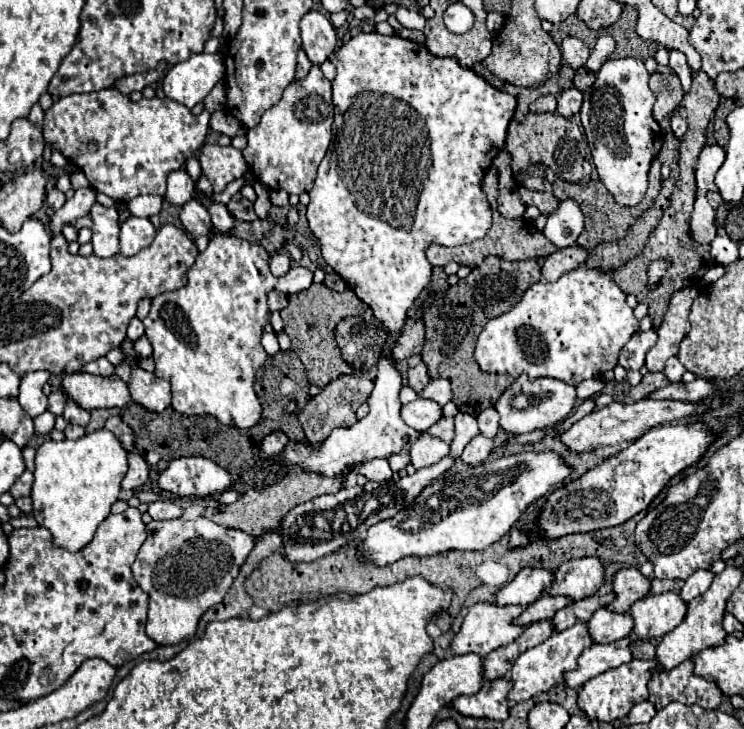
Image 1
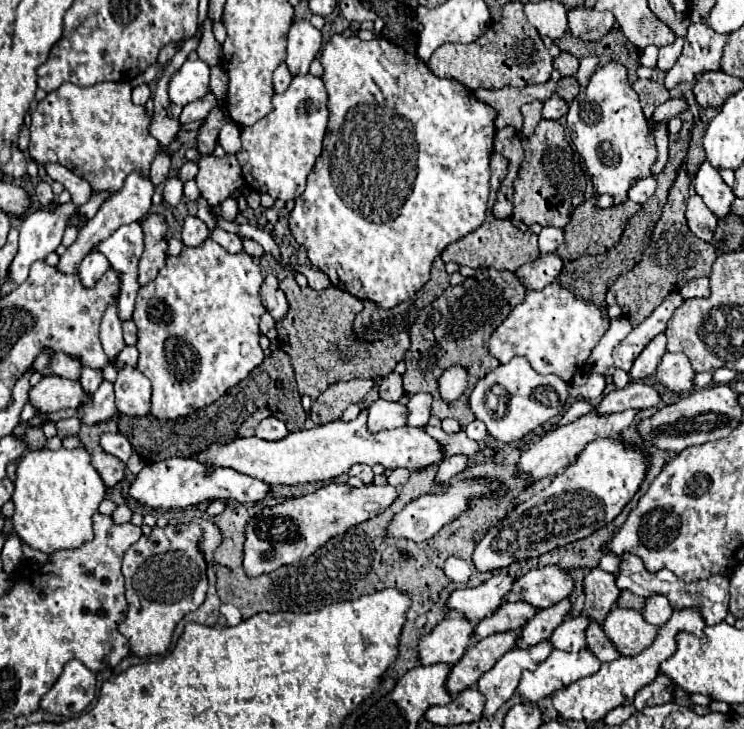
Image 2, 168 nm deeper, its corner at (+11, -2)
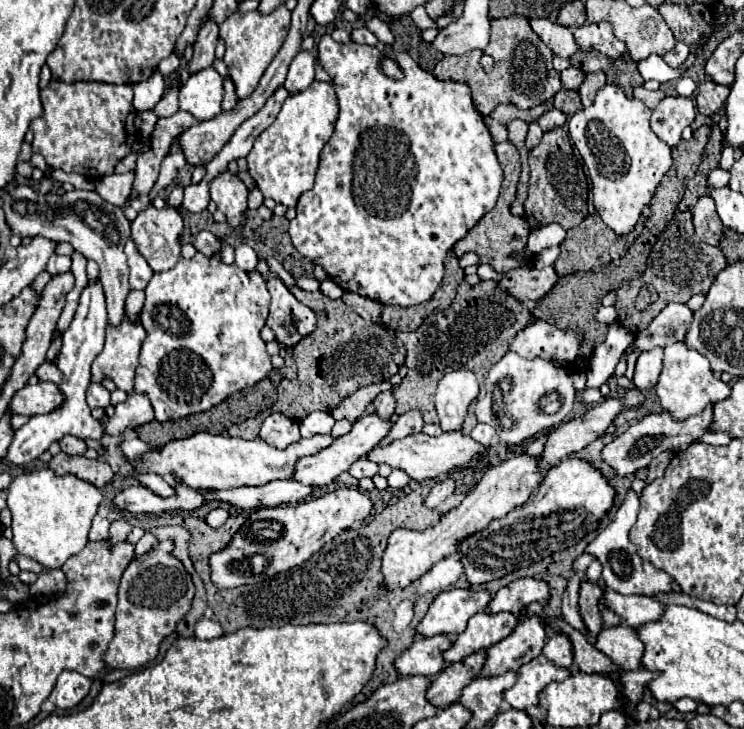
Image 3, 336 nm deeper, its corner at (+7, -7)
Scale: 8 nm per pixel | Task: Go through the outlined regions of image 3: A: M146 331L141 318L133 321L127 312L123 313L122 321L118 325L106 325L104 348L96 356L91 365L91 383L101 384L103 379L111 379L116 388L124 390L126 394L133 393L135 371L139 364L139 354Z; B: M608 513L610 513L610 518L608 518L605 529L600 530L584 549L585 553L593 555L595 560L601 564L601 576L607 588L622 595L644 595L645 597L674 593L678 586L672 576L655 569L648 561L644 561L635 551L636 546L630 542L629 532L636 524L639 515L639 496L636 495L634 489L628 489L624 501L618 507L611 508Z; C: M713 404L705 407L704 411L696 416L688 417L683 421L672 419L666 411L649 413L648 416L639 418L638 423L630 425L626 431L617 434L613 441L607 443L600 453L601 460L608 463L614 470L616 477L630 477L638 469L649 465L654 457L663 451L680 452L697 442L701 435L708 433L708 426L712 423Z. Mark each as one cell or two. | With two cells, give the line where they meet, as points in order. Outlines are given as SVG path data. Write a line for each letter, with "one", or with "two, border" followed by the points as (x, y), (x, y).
A: one
B: one
C: one

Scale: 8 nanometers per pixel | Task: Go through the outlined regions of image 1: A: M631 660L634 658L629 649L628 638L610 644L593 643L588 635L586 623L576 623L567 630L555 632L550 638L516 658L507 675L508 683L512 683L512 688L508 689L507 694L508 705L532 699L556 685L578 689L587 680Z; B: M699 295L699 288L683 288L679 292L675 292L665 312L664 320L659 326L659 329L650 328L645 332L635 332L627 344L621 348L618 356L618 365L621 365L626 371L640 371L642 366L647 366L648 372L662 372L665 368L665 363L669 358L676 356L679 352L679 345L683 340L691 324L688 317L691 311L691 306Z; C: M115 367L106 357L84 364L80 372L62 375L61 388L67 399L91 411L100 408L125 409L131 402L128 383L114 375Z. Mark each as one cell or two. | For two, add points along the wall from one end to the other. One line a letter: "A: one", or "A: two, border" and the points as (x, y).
A: two, border (593, 644), (579, 654), (574, 669), (568, 669), (562, 674), (562, 684)
B: two, border (657, 329), (656, 341), (646, 352), (644, 364)
C: two, border (81, 371), (87, 371), (94, 375), (113, 375)

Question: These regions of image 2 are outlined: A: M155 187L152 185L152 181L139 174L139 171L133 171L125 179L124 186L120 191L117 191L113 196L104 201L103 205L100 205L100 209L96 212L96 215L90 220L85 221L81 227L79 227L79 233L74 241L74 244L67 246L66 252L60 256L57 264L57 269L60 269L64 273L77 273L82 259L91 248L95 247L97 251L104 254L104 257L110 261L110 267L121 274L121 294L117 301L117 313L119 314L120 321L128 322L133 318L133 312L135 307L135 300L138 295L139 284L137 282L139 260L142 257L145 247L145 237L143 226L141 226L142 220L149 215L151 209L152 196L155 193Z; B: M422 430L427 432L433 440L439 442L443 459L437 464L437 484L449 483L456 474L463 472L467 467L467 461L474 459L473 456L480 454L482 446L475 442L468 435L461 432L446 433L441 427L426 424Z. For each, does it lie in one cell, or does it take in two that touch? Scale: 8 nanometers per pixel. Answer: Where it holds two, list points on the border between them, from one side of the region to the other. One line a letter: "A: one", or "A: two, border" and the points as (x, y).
A: two, border (141, 221), (136, 220), (120, 225), (109, 236), (100, 241), (96, 247)
B: two, border (443, 457), (464, 453), (470, 459)

